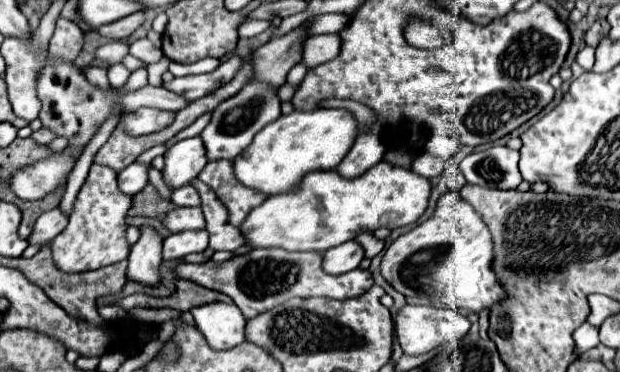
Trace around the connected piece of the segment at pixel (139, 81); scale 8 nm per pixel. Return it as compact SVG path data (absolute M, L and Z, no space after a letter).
M145 66L137 68L137 70L131 74L129 82L127 82L121 90L137 90L137 88L143 88L143 86L147 86L147 68L145 68Z

